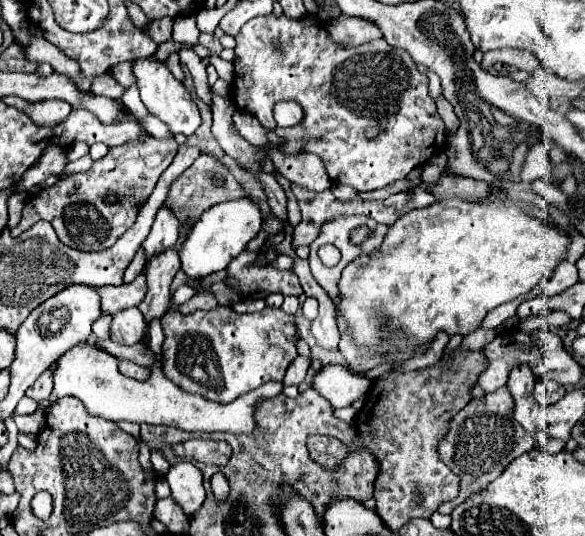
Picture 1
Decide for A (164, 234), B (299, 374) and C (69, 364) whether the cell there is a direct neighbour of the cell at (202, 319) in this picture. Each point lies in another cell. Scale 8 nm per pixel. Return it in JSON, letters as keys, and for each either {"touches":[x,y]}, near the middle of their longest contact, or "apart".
{"A":"apart","B":{"touches":[288,367]},"C":{"touches":[199,394]}}

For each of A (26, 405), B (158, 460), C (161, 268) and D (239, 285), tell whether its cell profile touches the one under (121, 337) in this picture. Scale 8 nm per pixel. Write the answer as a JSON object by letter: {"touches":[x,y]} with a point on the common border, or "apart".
{"A":"apart","B":"apart","C":{"touches":[143,315]},"D":"apart"}

